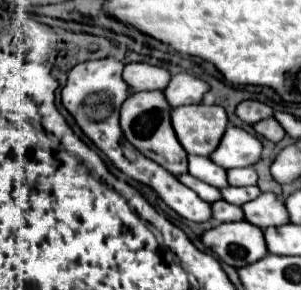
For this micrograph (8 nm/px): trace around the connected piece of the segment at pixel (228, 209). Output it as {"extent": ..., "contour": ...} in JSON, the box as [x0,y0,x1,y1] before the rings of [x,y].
{"extent":[213,199,243,223],"contour":[[[225,199],[215,201],[213,203],[213,217],[219,223],[227,223],[227,221],[241,221],[243,219],[243,209],[239,205],[227,203]]]}

